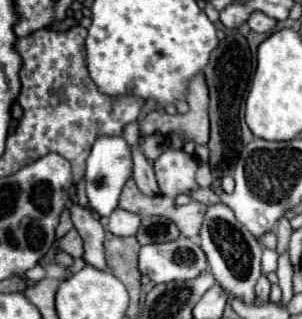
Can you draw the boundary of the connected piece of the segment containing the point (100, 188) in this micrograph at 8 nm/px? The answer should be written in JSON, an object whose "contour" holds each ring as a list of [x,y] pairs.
{"contour":[[[99,136],[91,148],[87,158],[87,174],[85,174],[85,192],[89,200],[89,208],[93,208],[99,216],[111,216],[117,208],[121,188],[125,186],[127,178],[131,178],[131,150],[123,136]]]}

